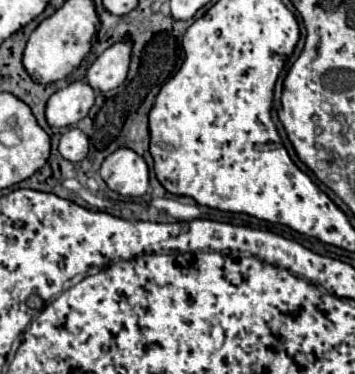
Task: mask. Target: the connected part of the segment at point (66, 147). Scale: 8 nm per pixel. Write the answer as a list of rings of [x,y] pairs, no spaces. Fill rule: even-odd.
[[[71,128],[61,136],[59,152],[61,152],[61,156],[65,160],[79,162],[79,160],[83,160],[87,156],[87,150],[89,150],[89,140],[79,128]]]

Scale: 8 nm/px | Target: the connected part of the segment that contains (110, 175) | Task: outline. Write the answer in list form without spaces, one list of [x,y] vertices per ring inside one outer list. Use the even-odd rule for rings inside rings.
[[[119,148],[103,160],[101,178],[113,192],[125,198],[139,198],[149,188],[147,162],[129,148]]]

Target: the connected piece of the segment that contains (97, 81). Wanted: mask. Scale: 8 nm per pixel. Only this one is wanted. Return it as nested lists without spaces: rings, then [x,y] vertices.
[[[129,40],[107,48],[87,70],[87,84],[97,92],[107,92],[121,86],[127,78],[131,58]]]

